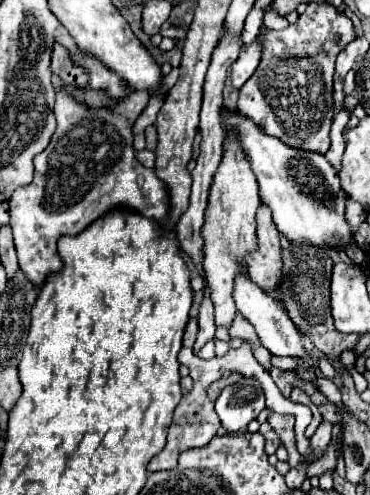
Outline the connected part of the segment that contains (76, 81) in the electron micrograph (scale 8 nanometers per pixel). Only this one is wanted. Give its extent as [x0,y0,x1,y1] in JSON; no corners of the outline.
[51,43,89,89]

